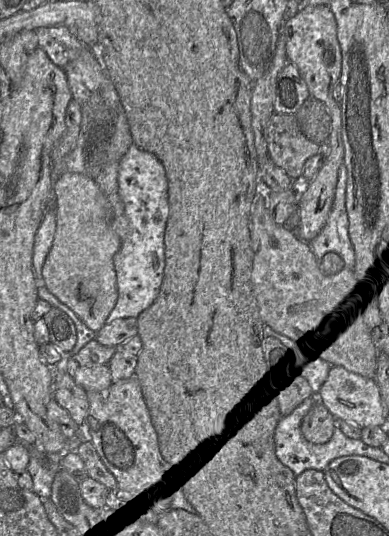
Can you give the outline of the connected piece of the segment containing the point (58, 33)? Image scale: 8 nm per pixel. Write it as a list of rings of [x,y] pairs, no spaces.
[[[63,26],[42,27],[35,31],[39,47],[62,69],[75,60],[85,47],[69,29]]]

